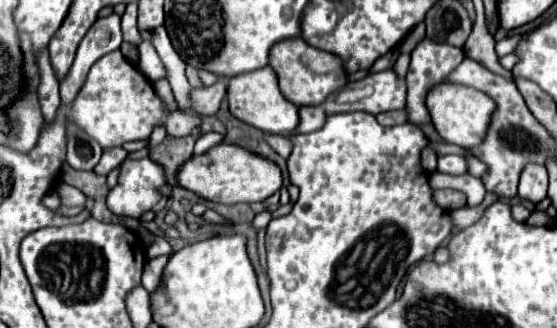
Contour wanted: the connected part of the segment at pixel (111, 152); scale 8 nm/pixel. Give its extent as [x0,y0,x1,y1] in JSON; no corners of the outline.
[95,148,127,176]

